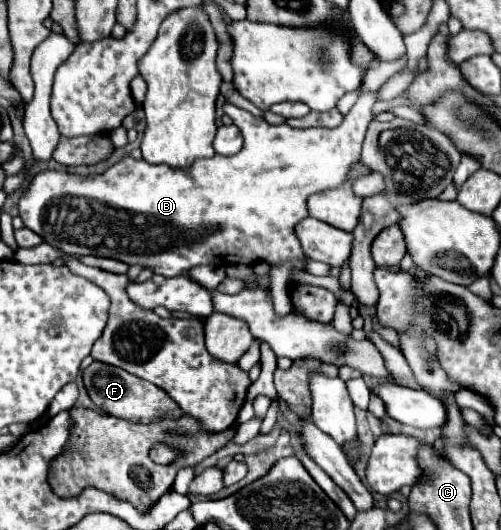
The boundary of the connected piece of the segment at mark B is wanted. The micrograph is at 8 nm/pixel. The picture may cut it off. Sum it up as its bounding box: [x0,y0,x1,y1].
[19,92,377,316]

